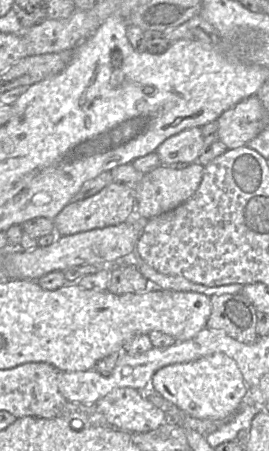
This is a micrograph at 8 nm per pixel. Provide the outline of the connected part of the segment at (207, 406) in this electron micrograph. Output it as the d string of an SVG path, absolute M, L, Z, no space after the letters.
M224 353L165 366L152 377L150 390L198 419L229 420L243 405L249 387L236 362Z

